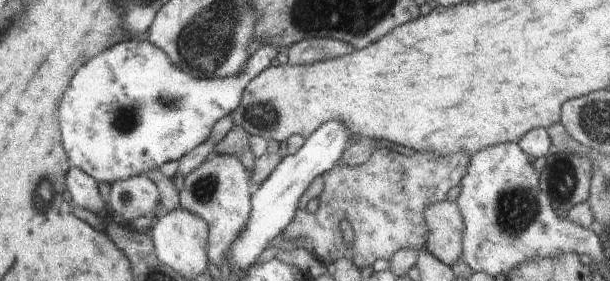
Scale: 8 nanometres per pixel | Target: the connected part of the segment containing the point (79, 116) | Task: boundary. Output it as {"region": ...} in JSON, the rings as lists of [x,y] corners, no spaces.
{"region":[[[124,38],[120,43],[109,48],[109,52],[101,52],[101,56],[97,56],[97,60],[89,60],[89,64],[85,64],[85,68],[81,68],[81,72],[77,72],[77,80],[73,80],[73,88],[69,88],[69,96],[65,96],[65,104],[61,104],[61,132],[65,132],[65,148],[69,148],[69,156],[73,156],[73,166],[79,167],[85,174],[94,178],[96,182],[105,182],[105,184],[113,184],[118,180],[125,180],[132,176],[141,176],[149,170],[159,170],[167,162],[179,160],[182,156],[189,154],[196,146],[203,144],[213,126],[217,124],[224,116],[231,114],[233,110],[239,106],[239,100],[243,96],[243,88],[247,82],[251,82],[254,76],[259,76],[269,65],[273,58],[276,58],[280,50],[271,44],[263,44],[253,56],[248,58],[244,70],[241,70],[237,76],[228,78],[197,78],[191,76],[189,72],[183,72],[179,68],[173,66],[173,62],[167,58],[167,54],[149,44],[147,40],[138,41]]]}

